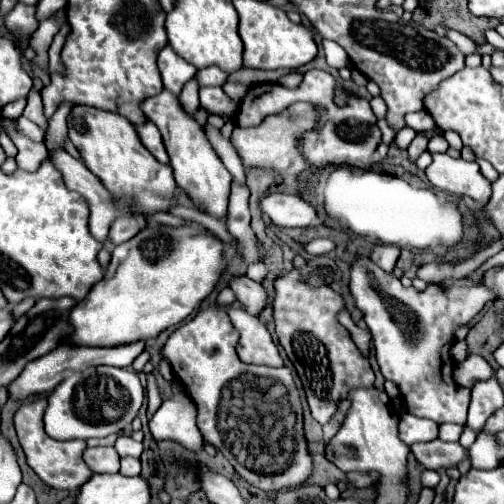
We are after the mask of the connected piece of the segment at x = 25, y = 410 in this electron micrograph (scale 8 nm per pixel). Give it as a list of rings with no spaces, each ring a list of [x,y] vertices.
[[[36,398],[32,402],[26,402],[18,408],[18,412],[14,414],[14,428],[20,440],[20,446],[26,454],[28,466],[52,488],[62,488],[62,490],[78,490],[90,476],[92,472],[88,470],[88,466],[82,460],[82,452],[86,448],[84,440],[54,440],[44,432],[44,410],[48,406],[46,398]]]

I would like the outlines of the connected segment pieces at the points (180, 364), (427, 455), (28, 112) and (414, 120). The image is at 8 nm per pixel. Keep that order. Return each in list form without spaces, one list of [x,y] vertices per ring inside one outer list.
[[[218,304],[200,310],[190,322],[182,324],[166,340],[162,356],[168,358],[176,378],[190,390],[190,398],[198,408],[198,430],[204,440],[216,446],[234,466],[234,470],[252,486],[264,492],[278,492],[304,484],[312,474],[312,456],[304,436],[304,416],[300,394],[288,368],[270,368],[244,364],[236,352],[238,332],[228,320],[228,314]]]
[[[442,440],[414,444],[412,452],[426,470],[440,470],[440,468],[448,470],[468,458],[468,450],[464,446],[460,446],[458,442],[442,442]]]
[[[32,90],[32,92],[28,94],[28,104],[26,104],[26,108],[24,108],[24,116],[26,116],[28,120],[36,122],[36,124],[44,130],[44,134],[48,132],[48,120],[46,120],[46,116],[44,116],[44,104],[42,104],[40,92]]]
[[[425,110],[408,114],[406,125],[414,128],[416,132],[426,132],[426,130],[436,130],[438,128],[431,115]]]

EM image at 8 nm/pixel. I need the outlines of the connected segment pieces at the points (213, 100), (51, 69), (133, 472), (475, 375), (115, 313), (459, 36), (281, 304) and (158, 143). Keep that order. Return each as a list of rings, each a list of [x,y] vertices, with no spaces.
[[[200,88],[200,104],[208,108],[212,114],[234,114],[238,110],[238,104],[232,102],[222,88]]]
[[[64,24],[60,28],[60,32],[54,36],[54,42],[50,46],[50,66],[48,66],[48,74],[64,74],[64,62],[60,62],[60,50],[62,50],[62,42],[68,34],[68,24]]]
[[[122,458],[120,474],[124,474],[124,476],[138,476],[140,474],[140,460],[136,460],[136,458]]]
[[[470,354],[464,362],[456,364],[454,368],[454,380],[460,386],[472,388],[472,384],[482,382],[482,380],[490,380],[494,376],[494,368],[478,354]]]
[[[190,222],[182,228],[144,228],[132,240],[116,246],[112,252],[110,270],[106,270],[104,278],[92,286],[88,296],[70,310],[68,324],[72,326],[72,334],[64,338],[62,344],[108,348],[156,338],[162,330],[184,322],[200,306],[200,302],[214,290],[224,266],[226,262],[222,256],[222,242],[206,232],[200,224]]]
[[[448,28],[445,29],[446,29],[446,37],[449,38],[451,41],[453,41],[466,56],[476,53],[475,42],[473,42],[467,36],[458,31]]]
[[[292,270],[290,274],[274,280],[274,292],[274,322],[278,342],[298,370],[312,416],[320,424],[326,424],[336,412],[338,400],[346,398],[350,388],[374,384],[374,372],[368,358],[350,338],[350,332],[336,318],[338,312],[346,308],[344,298],[336,290],[330,286],[308,288],[308,284],[300,280],[300,274]]]
[[[144,120],[144,122],[140,122],[140,124],[134,124],[134,128],[136,128],[138,136],[140,136],[140,142],[150,150],[150,154],[152,154],[156,160],[168,164],[168,154],[166,154],[166,150],[164,150],[164,144],[162,144],[162,138],[160,138],[160,134],[158,134],[156,124],[154,124],[152,120]]]

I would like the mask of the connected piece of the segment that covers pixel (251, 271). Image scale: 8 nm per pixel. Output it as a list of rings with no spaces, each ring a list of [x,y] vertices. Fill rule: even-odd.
[[[254,263],[248,266],[246,275],[252,280],[261,283],[268,274],[268,269],[263,263]]]

